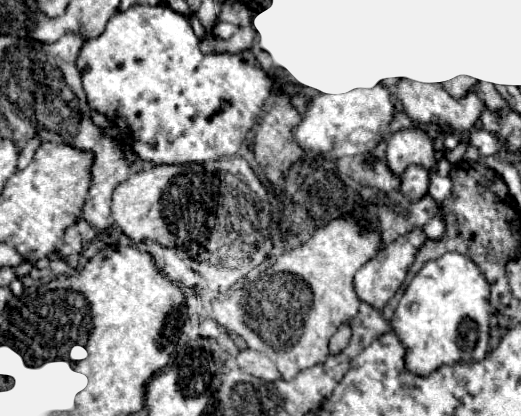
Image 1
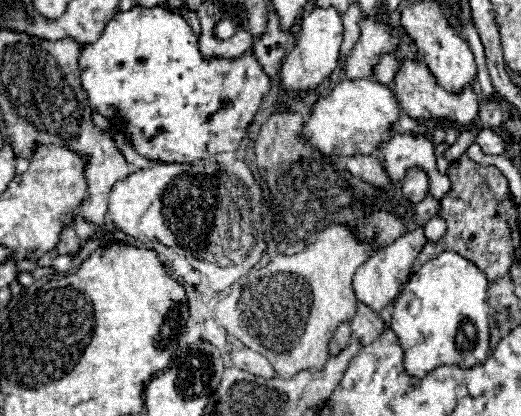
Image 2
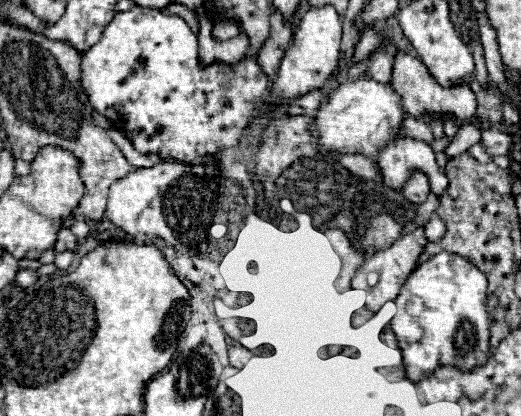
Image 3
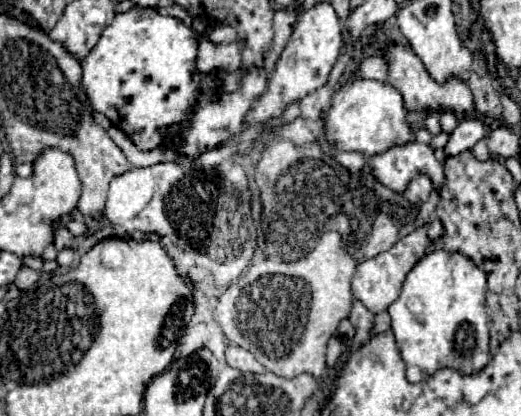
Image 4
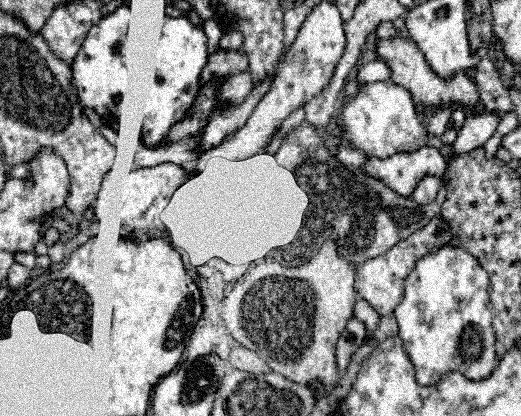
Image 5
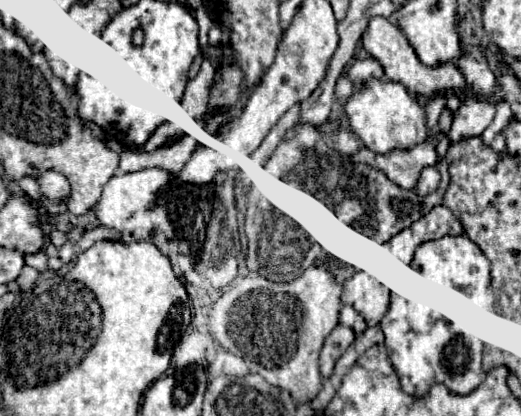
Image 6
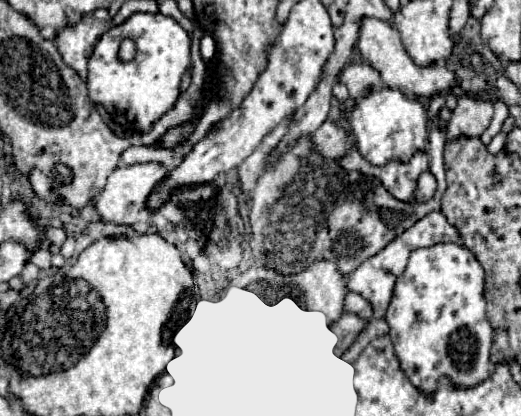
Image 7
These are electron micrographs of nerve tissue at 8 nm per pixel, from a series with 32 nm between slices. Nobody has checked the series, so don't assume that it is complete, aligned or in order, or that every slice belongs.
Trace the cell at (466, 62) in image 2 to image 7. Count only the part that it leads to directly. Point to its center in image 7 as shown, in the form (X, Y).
(424, 24)

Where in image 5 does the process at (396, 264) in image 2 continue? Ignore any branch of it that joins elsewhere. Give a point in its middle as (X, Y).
(381, 281)

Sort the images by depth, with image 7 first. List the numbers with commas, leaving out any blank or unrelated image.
7, 6, 5, 4, 3, 2, 1

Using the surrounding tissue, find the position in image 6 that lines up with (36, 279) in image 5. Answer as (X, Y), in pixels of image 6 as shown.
(44, 283)

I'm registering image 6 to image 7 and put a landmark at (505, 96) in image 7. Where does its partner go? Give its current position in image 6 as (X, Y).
(508, 91)

